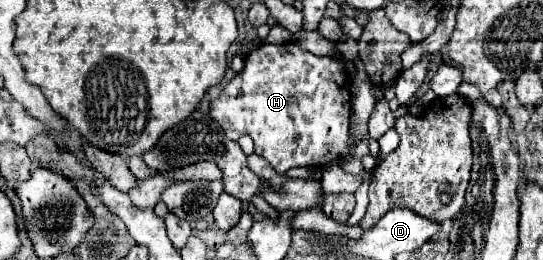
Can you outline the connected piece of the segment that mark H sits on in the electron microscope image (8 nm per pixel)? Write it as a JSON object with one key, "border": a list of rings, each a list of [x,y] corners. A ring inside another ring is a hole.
{"border":[[[294,42],[264,44],[252,50],[244,70],[230,80],[216,100],[210,102],[210,116],[232,140],[238,140],[242,134],[252,136],[256,154],[266,158],[278,174],[286,174],[296,166],[322,168],[344,154],[352,154],[354,158],[368,154],[366,140],[360,140],[356,146],[350,144],[350,80],[346,78],[342,64],[330,56],[314,56]]]}

